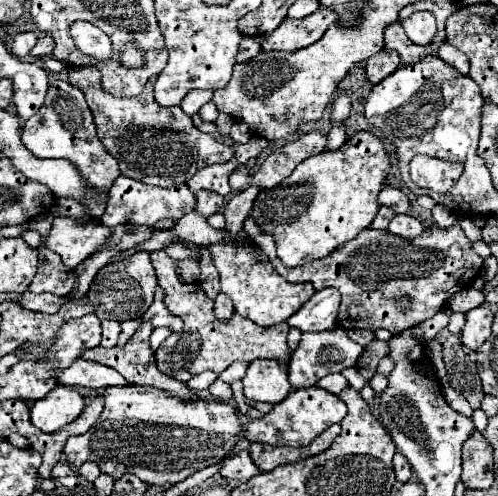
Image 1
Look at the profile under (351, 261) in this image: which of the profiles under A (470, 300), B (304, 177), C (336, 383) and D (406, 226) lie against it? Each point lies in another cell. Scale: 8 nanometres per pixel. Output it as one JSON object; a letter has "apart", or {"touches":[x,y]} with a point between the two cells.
{"A":{"touches":[455,294]},"B":{"touches":[305,262]},"C":"apart","D":{"touches":[403,236]}}

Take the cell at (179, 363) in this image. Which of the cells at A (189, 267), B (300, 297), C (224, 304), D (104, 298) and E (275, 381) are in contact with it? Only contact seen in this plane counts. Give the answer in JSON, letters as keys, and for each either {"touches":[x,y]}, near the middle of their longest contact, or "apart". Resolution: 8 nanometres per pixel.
{"A":{"touches":[180,279]},"B":{"touches":[258,324]},"C":{"touches":[218,318]},"D":{"touches":[153,269]},"E":{"touches":[270,358]}}

